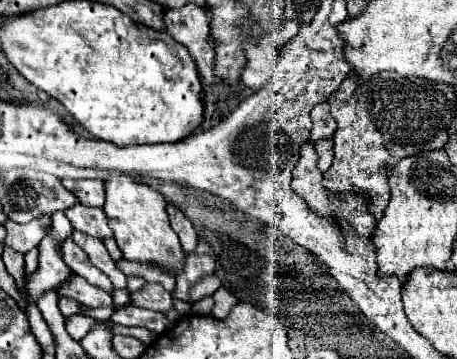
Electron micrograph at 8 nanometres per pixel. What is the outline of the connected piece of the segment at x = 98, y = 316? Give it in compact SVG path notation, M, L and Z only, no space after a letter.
M107 306L107 308L85 308L85 314L95 318L95 320L109 320L113 316L113 312L117 310L117 306Z

